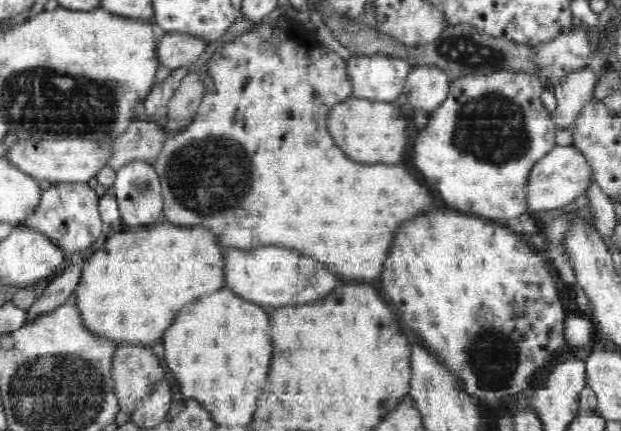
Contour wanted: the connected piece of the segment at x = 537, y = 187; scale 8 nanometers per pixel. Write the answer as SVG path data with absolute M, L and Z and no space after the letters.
M556 145L531 169L527 178L529 186L529 208L527 214L537 215L537 212L561 208L573 202L581 194L585 194L588 186L594 181L593 165L583 152L571 145Z

